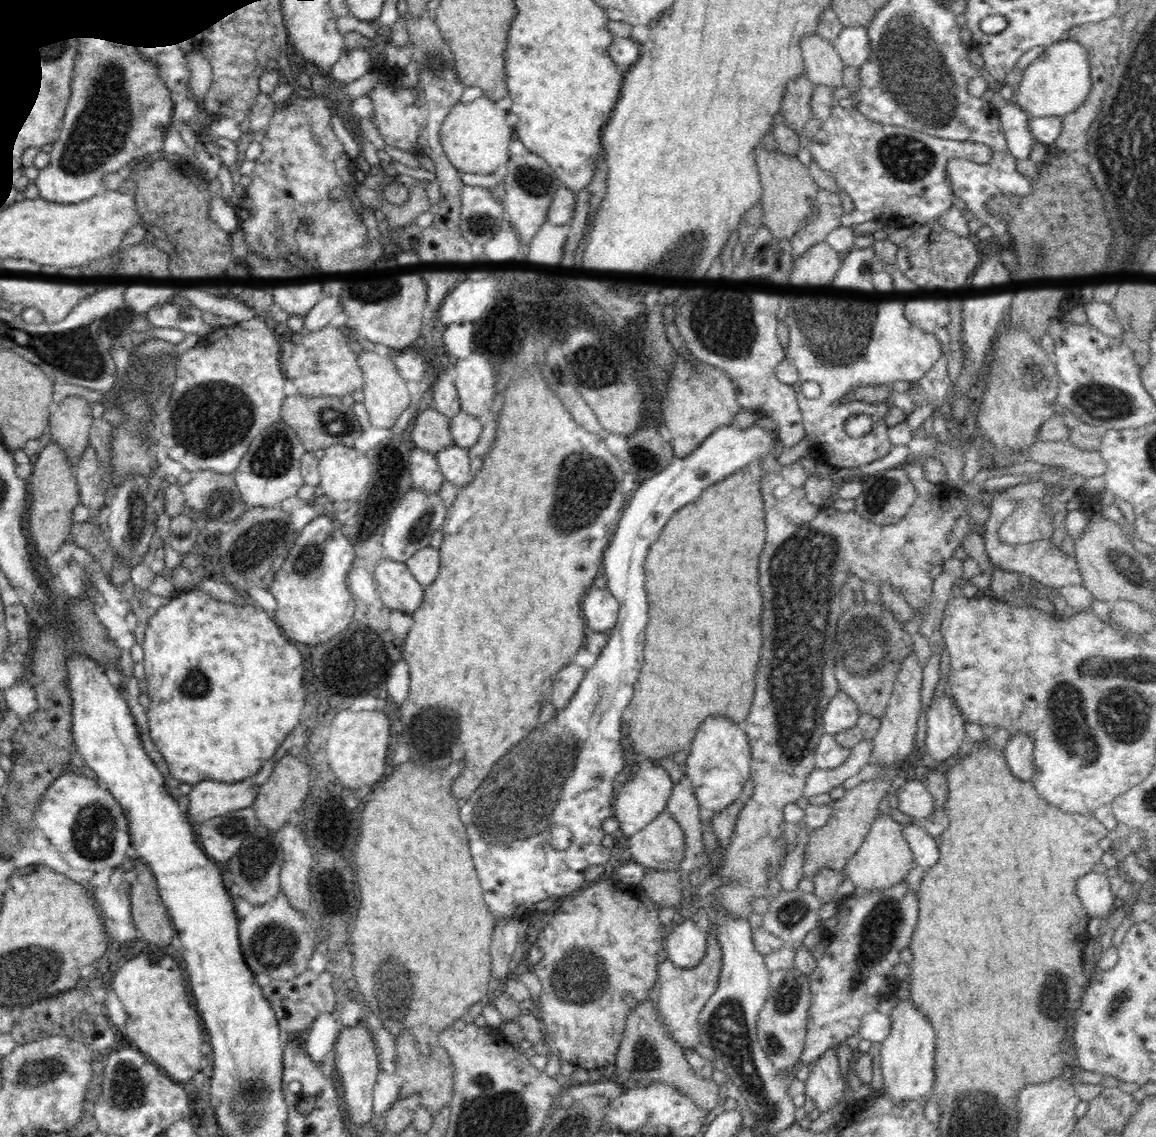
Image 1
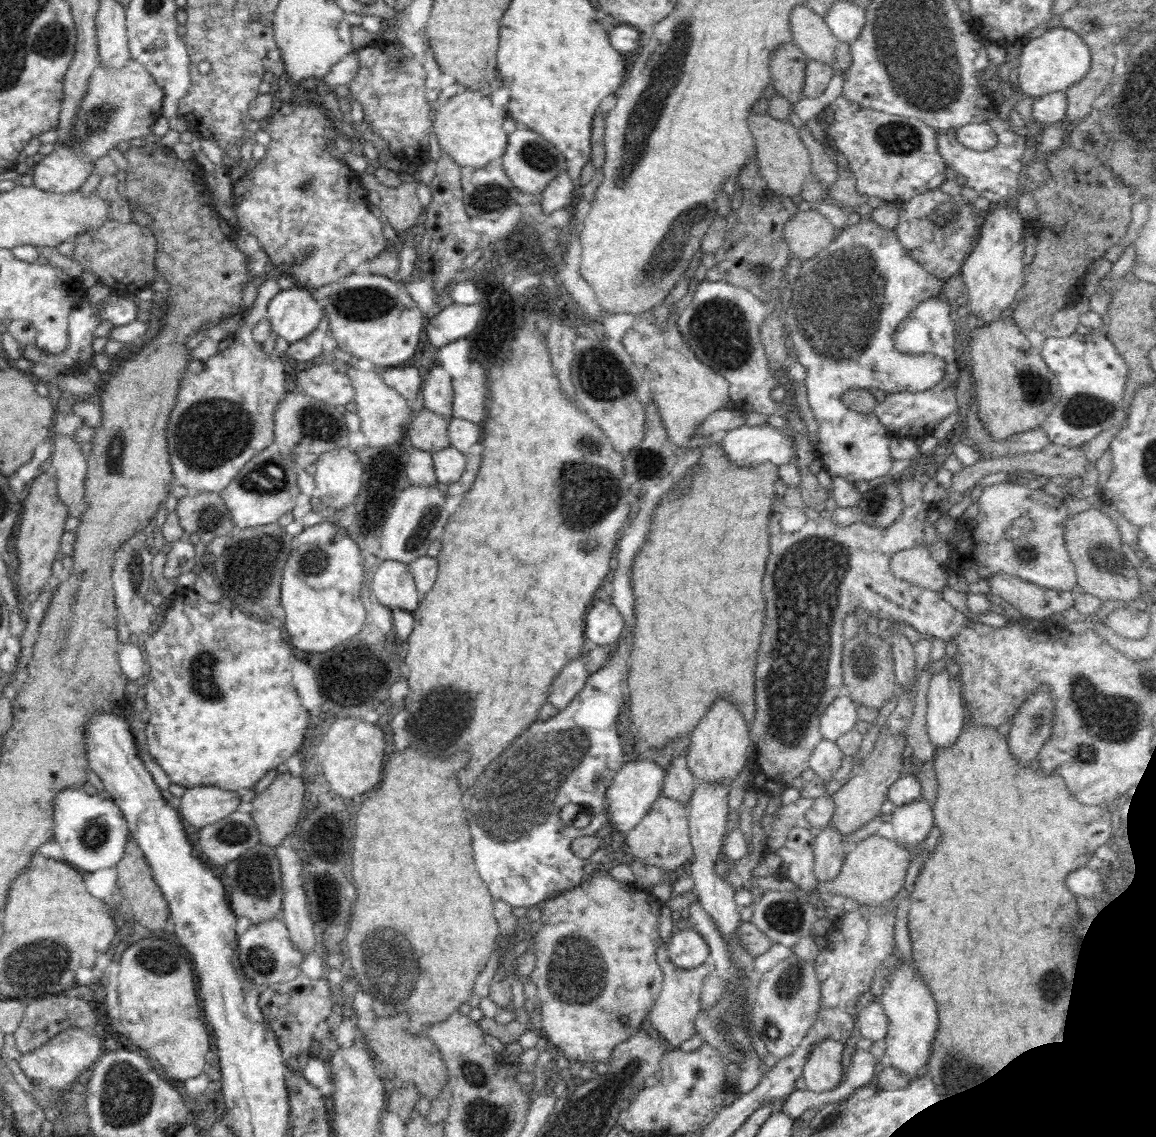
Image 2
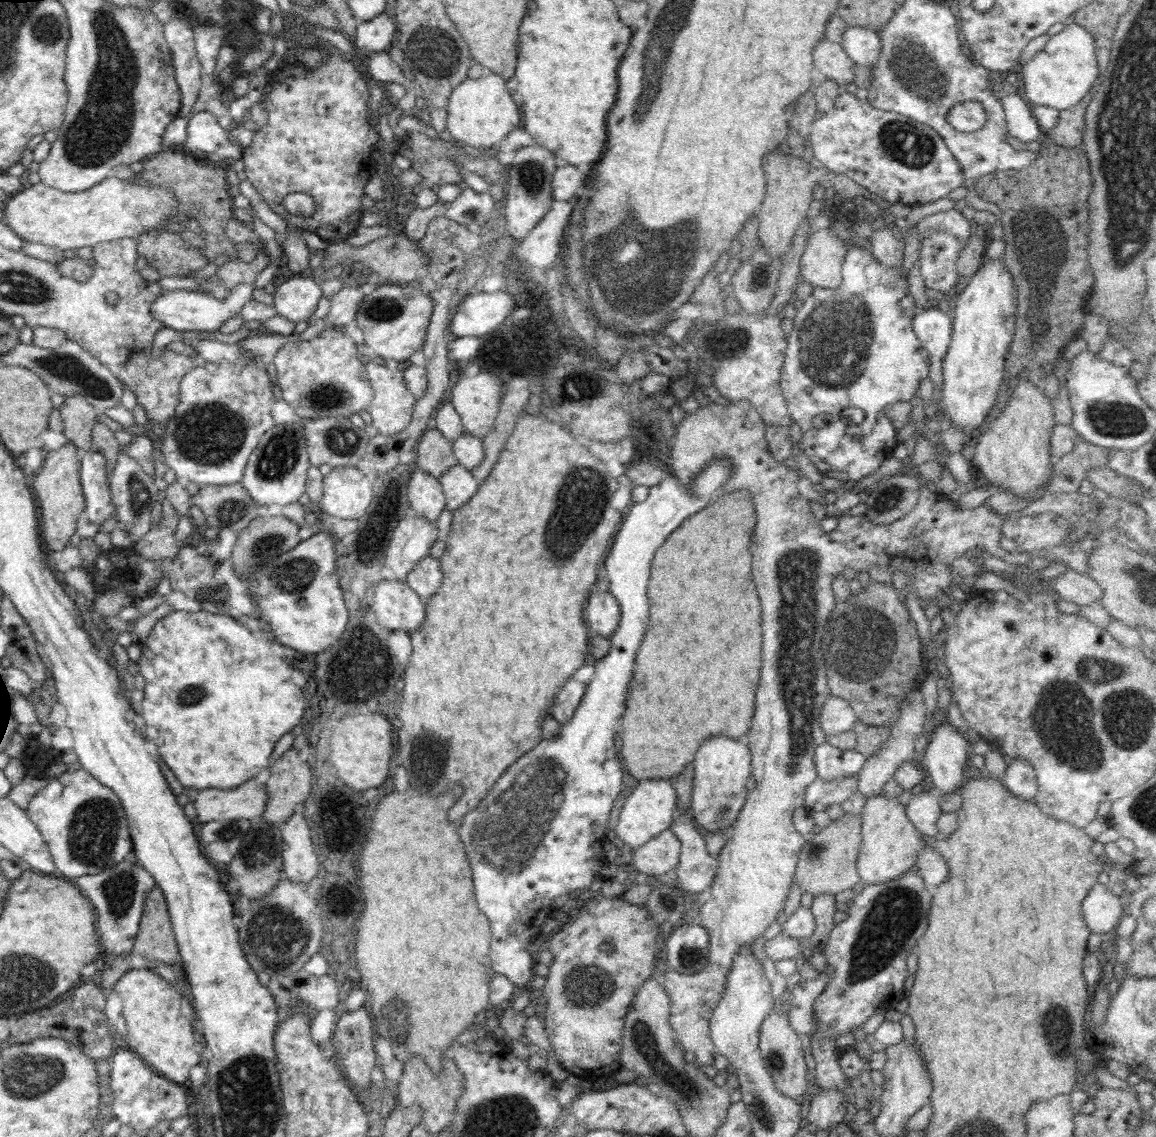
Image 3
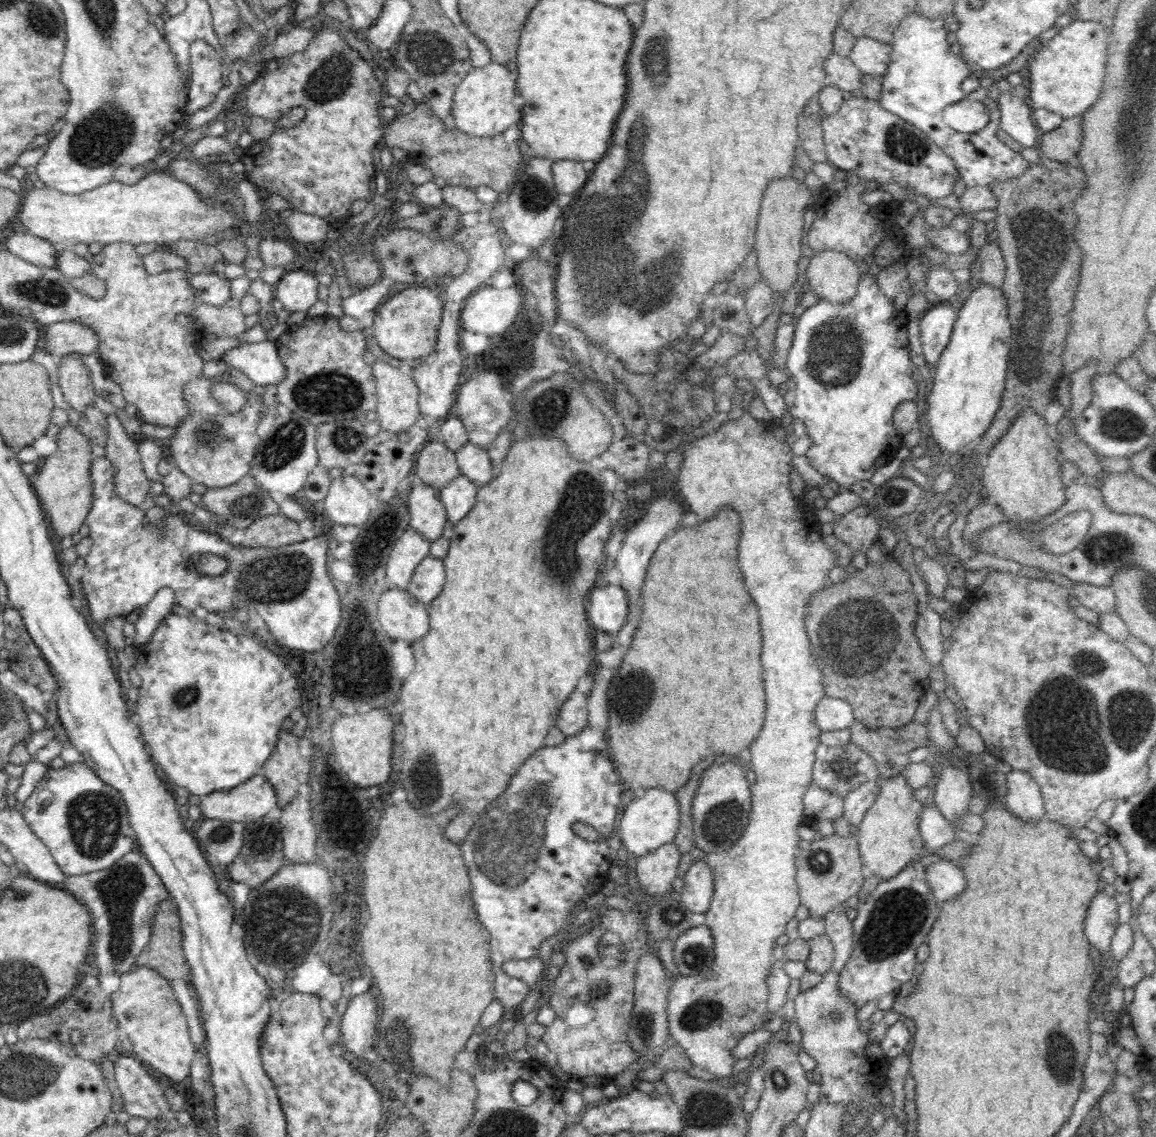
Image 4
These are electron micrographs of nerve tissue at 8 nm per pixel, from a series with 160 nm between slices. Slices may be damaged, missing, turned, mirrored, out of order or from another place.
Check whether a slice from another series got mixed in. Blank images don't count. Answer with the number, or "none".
none

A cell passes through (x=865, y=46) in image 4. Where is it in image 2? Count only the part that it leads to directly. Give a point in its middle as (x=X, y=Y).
(x=846, y=19)

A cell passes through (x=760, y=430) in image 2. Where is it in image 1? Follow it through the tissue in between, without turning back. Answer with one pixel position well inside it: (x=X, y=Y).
(x=565, y=775)

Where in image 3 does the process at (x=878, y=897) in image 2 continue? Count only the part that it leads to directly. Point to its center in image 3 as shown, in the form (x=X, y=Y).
(x=890, y=847)

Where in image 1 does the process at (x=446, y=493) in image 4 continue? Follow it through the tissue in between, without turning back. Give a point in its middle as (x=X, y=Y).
(x=454, y=461)

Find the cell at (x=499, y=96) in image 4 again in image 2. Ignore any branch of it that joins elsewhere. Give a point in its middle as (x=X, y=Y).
(x=470, y=129)

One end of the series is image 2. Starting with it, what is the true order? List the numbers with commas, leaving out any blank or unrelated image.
2, 1, 3, 4

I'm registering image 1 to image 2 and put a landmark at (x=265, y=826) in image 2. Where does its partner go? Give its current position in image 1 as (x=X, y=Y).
(x=265, y=821)

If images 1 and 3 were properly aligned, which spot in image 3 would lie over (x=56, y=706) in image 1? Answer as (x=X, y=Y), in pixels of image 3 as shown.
(x=56, y=712)

